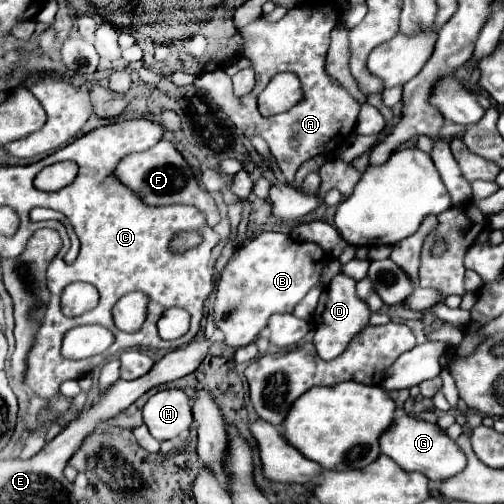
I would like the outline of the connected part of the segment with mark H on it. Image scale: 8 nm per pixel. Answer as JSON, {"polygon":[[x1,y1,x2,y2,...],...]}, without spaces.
{"polygon":[[181,389,157,391,143,407,143,421,157,441,179,437,193,421,189,397]]}

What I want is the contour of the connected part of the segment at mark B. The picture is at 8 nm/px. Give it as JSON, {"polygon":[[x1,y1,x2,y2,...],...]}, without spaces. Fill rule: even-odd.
{"polygon":[[259,233,237,247,225,265,213,301,217,329,223,331,229,347,243,347,255,341,273,313,291,313,293,307,323,279,327,255,317,243,293,241,283,233]]}

